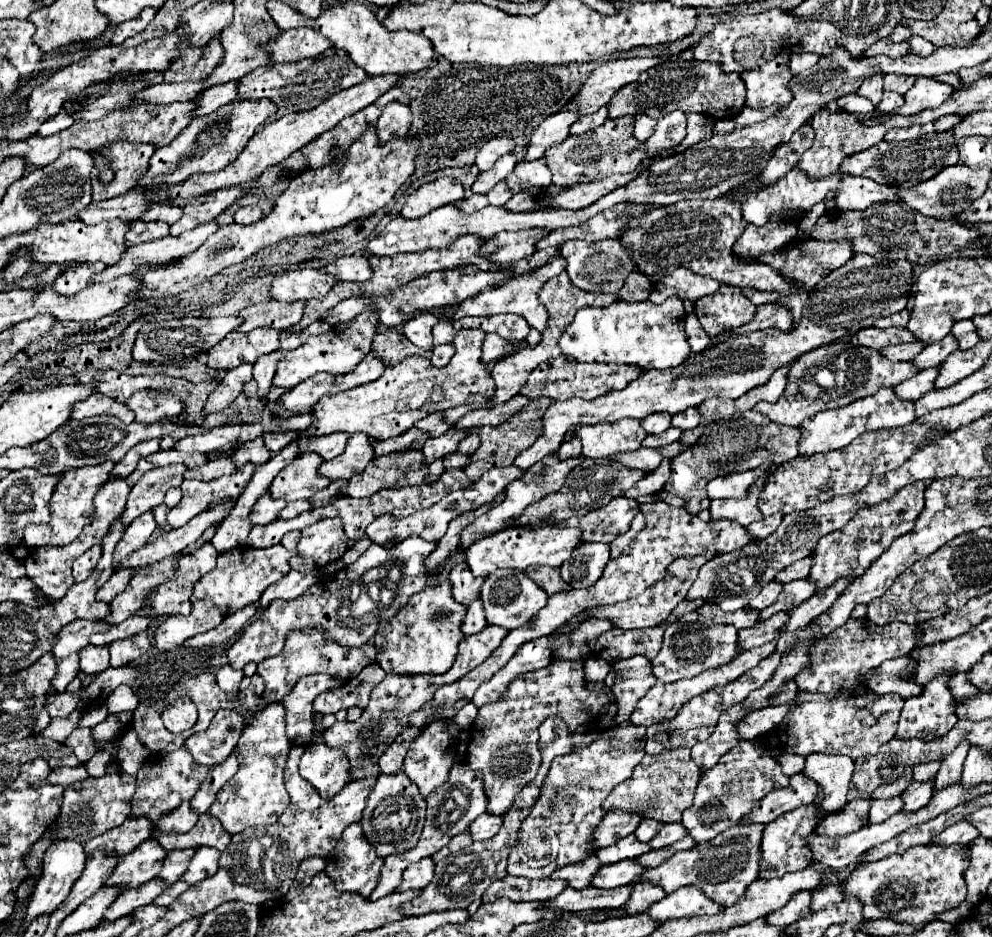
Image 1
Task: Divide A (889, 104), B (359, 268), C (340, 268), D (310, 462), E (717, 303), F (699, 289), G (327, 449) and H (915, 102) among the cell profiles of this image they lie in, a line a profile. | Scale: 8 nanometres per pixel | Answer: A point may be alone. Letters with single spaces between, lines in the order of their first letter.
A
B C
D
E
F
G
H

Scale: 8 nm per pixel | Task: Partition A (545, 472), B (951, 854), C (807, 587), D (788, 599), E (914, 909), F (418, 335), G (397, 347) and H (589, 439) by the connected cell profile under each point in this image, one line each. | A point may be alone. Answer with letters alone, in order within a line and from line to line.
A
B E
C D
F
G
H

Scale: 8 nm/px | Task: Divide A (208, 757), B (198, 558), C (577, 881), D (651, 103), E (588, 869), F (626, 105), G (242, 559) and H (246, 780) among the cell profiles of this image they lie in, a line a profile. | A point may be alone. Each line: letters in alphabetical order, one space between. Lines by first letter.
A
B
C E
D F
G
H

